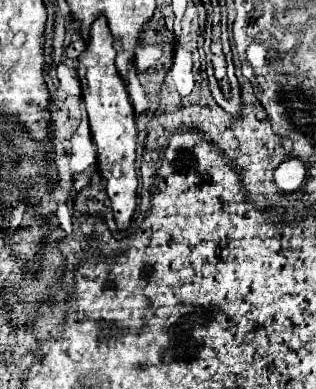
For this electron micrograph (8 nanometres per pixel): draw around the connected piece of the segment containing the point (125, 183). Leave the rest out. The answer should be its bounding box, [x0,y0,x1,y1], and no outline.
[78,17,138,231]

